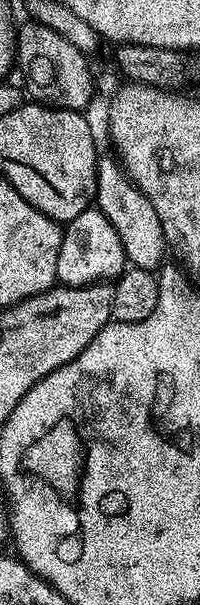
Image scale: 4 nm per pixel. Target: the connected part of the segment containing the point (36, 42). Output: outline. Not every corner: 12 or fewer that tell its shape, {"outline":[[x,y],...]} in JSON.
{"outline":[[31,20],[16,32],[29,99],[87,111],[89,55]]}

